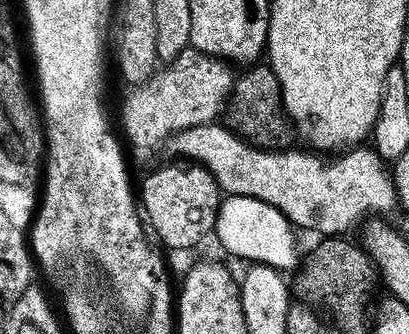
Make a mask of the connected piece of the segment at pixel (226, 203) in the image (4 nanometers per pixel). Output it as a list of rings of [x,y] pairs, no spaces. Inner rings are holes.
[[[227,196],[219,205],[219,213],[215,219],[215,227],[213,229],[214,239],[219,239],[220,246],[229,255],[249,258],[248,260],[260,260],[270,268],[280,270],[286,270],[286,268],[291,267],[291,269],[294,269],[300,259],[301,252],[295,249],[294,234],[296,235],[291,221],[282,212],[276,210],[272,204],[266,204],[257,198],[249,198],[248,196]]]

